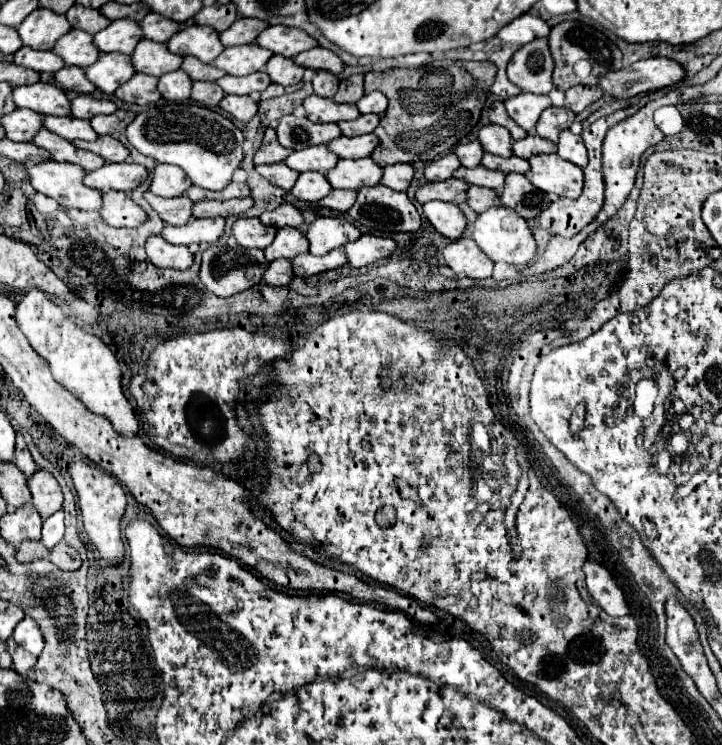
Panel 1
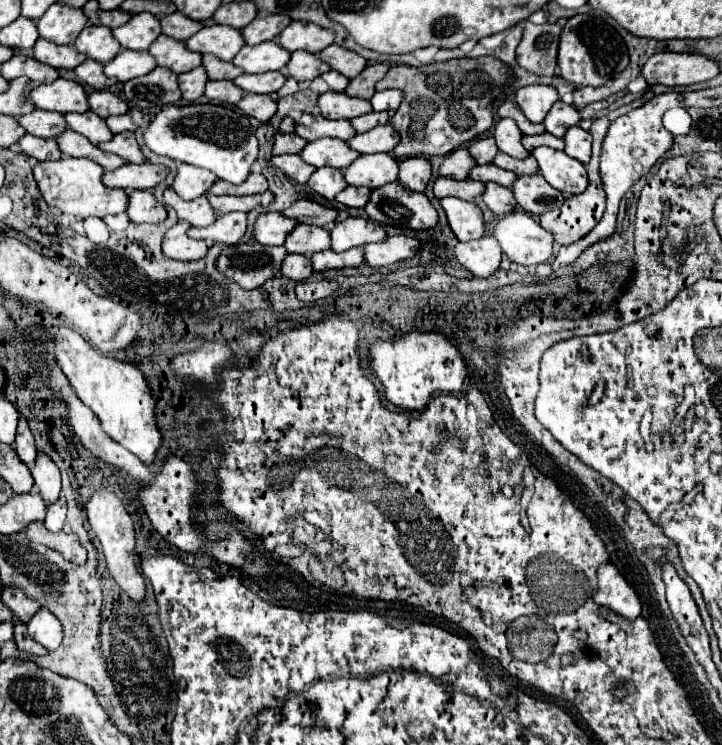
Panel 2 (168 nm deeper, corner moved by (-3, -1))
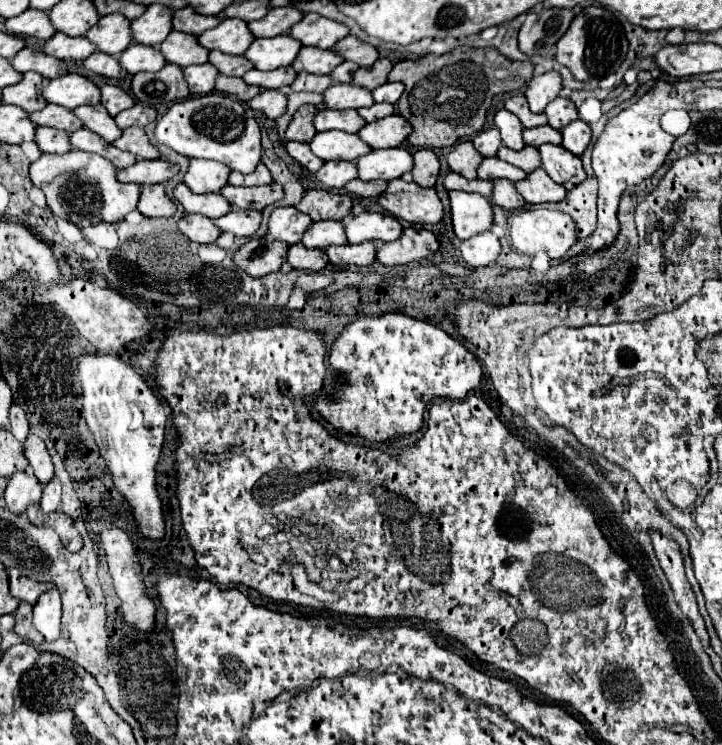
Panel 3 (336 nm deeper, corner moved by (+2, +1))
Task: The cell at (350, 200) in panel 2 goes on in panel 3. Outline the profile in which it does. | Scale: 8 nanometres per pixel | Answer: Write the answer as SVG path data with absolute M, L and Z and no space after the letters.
M350 180L344 190L354 194L354 196L360 196L360 198L372 198L372 196L380 196L384 190L386 190L386 184L388 182L382 182L382 180L374 180L374 182L364 182L364 180Z

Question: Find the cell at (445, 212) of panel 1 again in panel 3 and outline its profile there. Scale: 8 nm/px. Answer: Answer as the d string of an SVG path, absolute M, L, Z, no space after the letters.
M452 190L450 204L452 204L454 232L460 240L490 230L494 222L494 212L492 202L488 198L462 190Z

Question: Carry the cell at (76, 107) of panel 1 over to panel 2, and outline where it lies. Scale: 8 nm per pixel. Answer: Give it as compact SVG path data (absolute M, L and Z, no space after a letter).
M103 90L103 92L89 94L89 110L99 114L101 118L107 118L111 114L125 114L129 110L129 106L127 106L127 102L119 100L109 90Z

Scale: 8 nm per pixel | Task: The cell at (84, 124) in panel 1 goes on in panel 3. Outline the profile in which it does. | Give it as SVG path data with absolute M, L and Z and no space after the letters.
M100 104L98 106L78 106L74 114L84 122L86 128L100 134L108 142L114 142L122 136L122 130L114 124L114 118Z

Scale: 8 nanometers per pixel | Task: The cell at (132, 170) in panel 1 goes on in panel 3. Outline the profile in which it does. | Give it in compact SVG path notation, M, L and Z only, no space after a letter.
M138 160L134 166L120 170L118 180L136 182L136 184L160 184L160 182L168 182L178 172L180 166L168 160Z

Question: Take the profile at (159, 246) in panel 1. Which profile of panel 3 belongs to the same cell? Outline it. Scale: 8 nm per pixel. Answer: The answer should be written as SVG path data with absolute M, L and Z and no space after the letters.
M186 214L178 222L178 228L186 238L198 244L212 244L222 234L208 216L200 216L200 214Z

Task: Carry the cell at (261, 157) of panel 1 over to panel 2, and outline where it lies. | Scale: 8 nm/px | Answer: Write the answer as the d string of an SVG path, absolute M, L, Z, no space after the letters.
M287 116L283 118L277 134L275 134L275 144L273 144L273 156L279 154L299 154L305 148L305 140L295 136L293 132L293 120Z

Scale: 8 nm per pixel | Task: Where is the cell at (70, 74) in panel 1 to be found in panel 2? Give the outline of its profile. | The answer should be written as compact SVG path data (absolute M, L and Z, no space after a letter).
M85 60L83 64L79 64L75 70L75 76L79 78L79 82L89 84L93 90L107 90L109 88L109 80L103 74L103 64L95 62L95 60Z

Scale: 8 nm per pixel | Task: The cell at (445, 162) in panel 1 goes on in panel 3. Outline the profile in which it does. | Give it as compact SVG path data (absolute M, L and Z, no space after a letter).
M470 140L456 144L452 148L452 152L448 154L450 170L454 170L466 178L476 178L476 170L482 160L484 160L484 156L474 148L474 144Z

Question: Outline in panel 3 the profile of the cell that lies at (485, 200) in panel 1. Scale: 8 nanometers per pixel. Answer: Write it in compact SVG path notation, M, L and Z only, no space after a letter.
M506 178L494 180L492 200L494 200L494 204L502 206L504 210L520 210L526 206L526 200L522 200L522 196L514 188L514 182L510 182Z

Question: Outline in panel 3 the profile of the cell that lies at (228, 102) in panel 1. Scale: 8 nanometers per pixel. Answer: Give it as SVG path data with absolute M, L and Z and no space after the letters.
M262 90L256 98L248 102L252 110L264 112L268 118L280 118L286 112L288 98L280 90Z

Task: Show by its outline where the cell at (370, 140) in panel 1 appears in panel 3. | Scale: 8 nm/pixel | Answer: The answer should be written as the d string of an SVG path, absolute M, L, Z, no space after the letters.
M392 114L378 122L366 124L358 136L368 142L372 148L394 148L402 146L404 140L410 136L410 122L402 120L402 116Z

